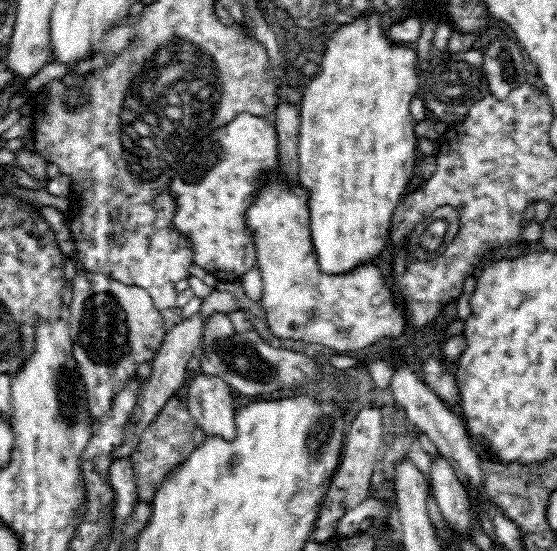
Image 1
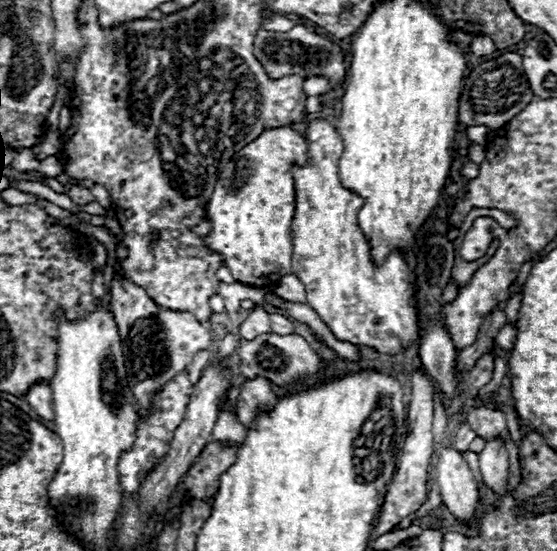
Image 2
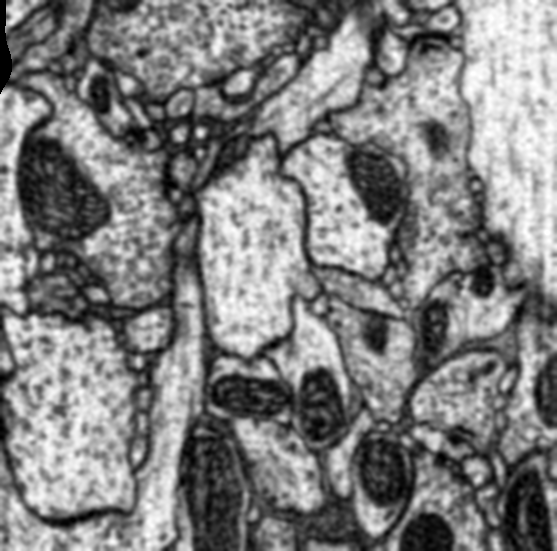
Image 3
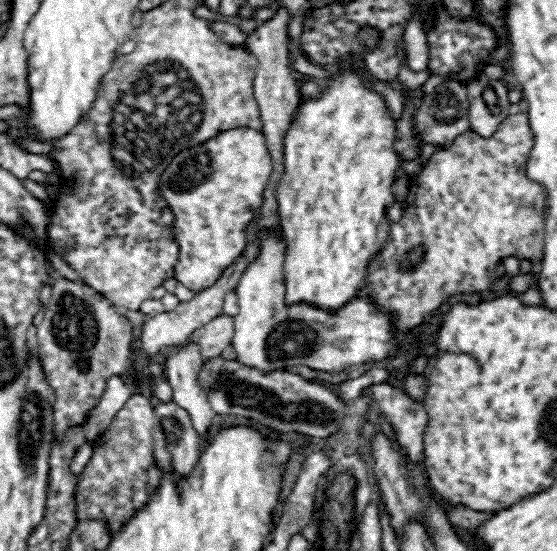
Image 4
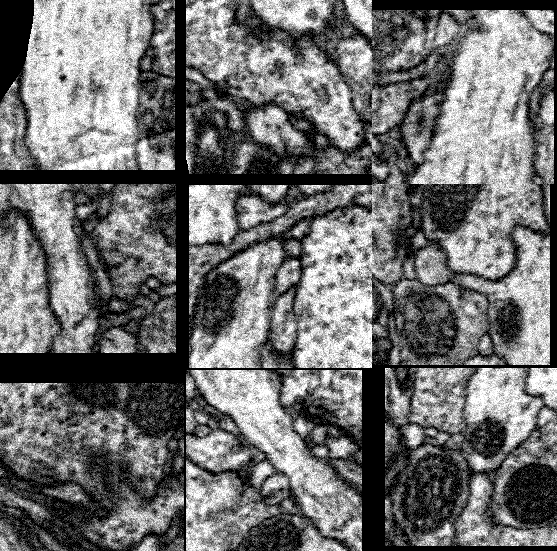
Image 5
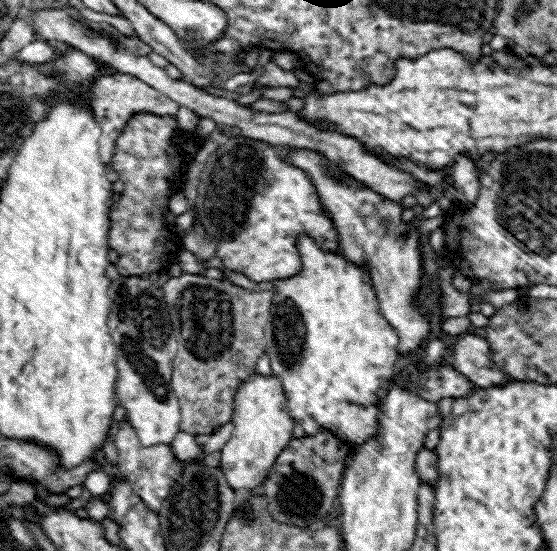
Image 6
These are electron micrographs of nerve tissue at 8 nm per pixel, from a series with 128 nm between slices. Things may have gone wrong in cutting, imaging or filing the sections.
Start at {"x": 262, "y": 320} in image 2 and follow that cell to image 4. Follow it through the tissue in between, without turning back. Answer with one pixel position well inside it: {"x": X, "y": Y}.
{"x": 183, "y": 368}

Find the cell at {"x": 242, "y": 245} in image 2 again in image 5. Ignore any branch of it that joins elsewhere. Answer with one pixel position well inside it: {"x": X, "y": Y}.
{"x": 475, "y": 197}

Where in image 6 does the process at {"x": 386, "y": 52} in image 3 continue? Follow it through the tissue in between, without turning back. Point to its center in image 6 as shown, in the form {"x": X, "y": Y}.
{"x": 115, "y": 99}

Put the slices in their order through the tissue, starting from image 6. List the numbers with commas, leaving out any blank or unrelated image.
6, 5, 3, 4, 1, 2

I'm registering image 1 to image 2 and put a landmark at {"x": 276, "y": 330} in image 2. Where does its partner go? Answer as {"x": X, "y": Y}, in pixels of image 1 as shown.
{"x": 231, "y": 316}

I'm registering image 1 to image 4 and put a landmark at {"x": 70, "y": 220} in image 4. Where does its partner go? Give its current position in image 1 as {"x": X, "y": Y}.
{"x": 90, "y": 222}

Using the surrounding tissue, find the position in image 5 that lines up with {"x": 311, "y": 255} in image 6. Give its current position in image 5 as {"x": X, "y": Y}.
{"x": 536, "y": 256}

